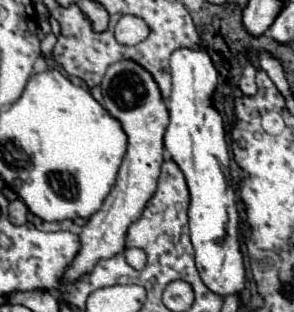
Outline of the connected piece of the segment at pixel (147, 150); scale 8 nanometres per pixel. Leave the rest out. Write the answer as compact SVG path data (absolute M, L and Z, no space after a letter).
M120 60L106 70L102 80L102 96L104 96L104 108L122 122L122 128L128 136L128 152L122 160L116 184L104 200L102 210L96 212L82 226L78 234L80 250L72 260L72 264L66 268L62 284L78 282L78 278L90 274L90 270L94 270L94 266L102 258L112 258L124 252L126 230L132 222L136 222L142 216L146 202L156 192L160 166L164 160L164 132L170 122L170 114L166 108L166 100L162 98L152 74L146 68L138 66L138 62L134 60Z

